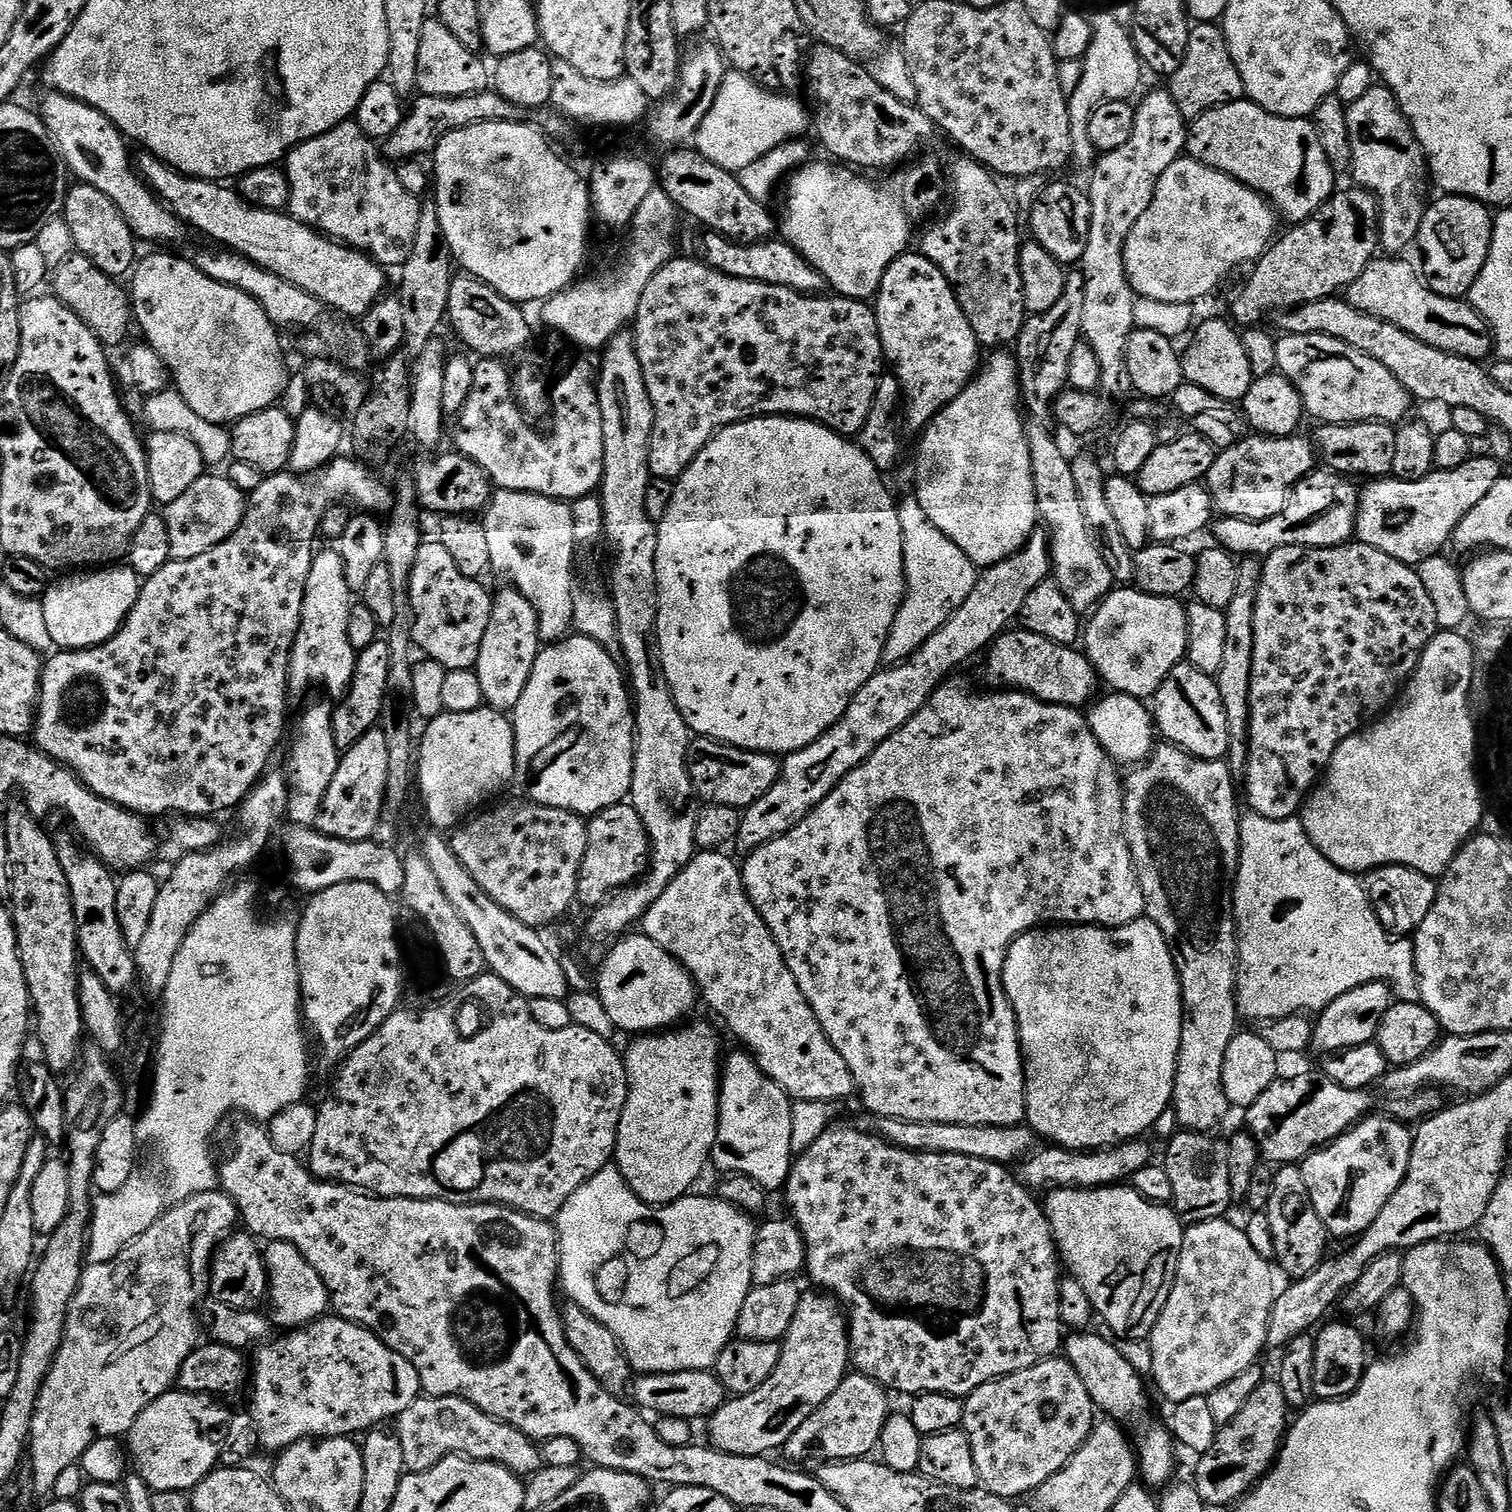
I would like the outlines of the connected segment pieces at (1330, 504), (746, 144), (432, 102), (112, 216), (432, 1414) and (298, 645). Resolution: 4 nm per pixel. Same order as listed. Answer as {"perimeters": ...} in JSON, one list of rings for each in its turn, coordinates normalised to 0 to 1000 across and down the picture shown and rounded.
{"perimeters":[[[[868,311],[857,319],[851,335],[843,343],[822,344],[815,341],[807,341],[801,347],[804,359],[818,369],[831,368],[835,369],[848,361],[864,362],[882,362],[892,359],[897,351],[897,335],[899,331],[897,321],[892,315],[883,312]]],[[[482,47],[475,60],[475,65],[472,65],[472,70],[470,70],[470,75],[462,83],[460,100],[481,114],[489,115],[496,107],[501,107],[504,102],[509,102],[509,99],[520,94],[530,92],[534,85],[535,87],[535,72],[524,65],[526,65],[505,58],[489,48]]],[[[327,60],[317,61],[315,63],[301,63],[300,65],[276,63],[272,67],[272,71],[271,69],[263,86],[261,86],[261,89],[258,89],[256,93],[253,93],[254,104],[257,107],[267,107],[282,104],[288,101],[291,93],[295,91],[295,89],[319,81],[339,79],[343,74],[343,72],[337,66]]],[[[59,122],[48,122],[45,126],[41,144],[48,152],[50,165],[54,169],[60,170],[68,181],[75,184],[82,184],[87,181],[91,172],[91,160],[85,148],[70,128]]],[[[279,923],[263,937],[262,945],[266,954],[267,970],[271,974],[286,972],[297,962],[331,968],[345,978],[356,973],[360,968],[354,953],[304,923]]],[[[210,364],[206,368],[205,382],[202,382],[201,403],[197,414],[193,435],[190,439],[190,456],[194,461],[198,460],[203,455],[210,452],[217,458],[229,458],[235,445],[237,430],[231,425],[230,415],[234,395],[233,387],[229,382],[229,374],[224,364]]]]}

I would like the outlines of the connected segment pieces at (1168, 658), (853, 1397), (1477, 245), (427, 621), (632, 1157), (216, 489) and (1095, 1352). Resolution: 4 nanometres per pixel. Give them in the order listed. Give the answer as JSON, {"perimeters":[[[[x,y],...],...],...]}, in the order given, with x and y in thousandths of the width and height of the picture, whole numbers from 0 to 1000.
{"perimeters":[[[[741,388],[733,392],[719,408],[716,415],[716,431],[725,441],[726,448],[733,452],[736,458],[752,460],[759,464],[764,461],[769,451],[786,433],[786,403],[776,394],[761,394],[751,388]]],[[[564,907],[559,910],[552,922],[549,923],[549,925],[525,946],[517,957],[518,962],[524,966],[523,966],[524,969],[534,970],[532,968],[536,968],[536,966],[540,966],[539,967],[568,966],[576,964],[580,960],[579,926],[577,923],[571,923],[571,915],[573,916],[573,911],[569,907]]],[[[955,128],[952,131],[953,132],[948,132],[945,134],[939,150],[938,162],[942,166],[940,182],[944,190],[952,196],[968,197],[973,194],[978,181],[980,181],[980,176],[983,176],[987,162],[988,143],[985,136],[971,130]]],[[[290,358],[278,359],[272,380],[269,384],[272,396],[272,421],[282,436],[290,438],[297,444],[314,442],[316,438],[326,397],[317,386],[300,374],[295,361]]],[[[454,677],[446,681],[426,684],[419,687],[421,688],[413,698],[413,707],[415,709],[415,726],[409,745],[406,770],[411,779],[414,779],[417,787],[419,787],[425,795],[435,798],[445,796],[460,786],[458,785],[460,780],[465,776],[466,772],[469,772],[475,750],[478,711],[476,688],[468,677]]],[[[136,313],[123,324],[118,329],[115,329],[107,339],[110,349],[112,351],[112,366],[114,370],[125,370],[131,369],[131,366],[136,366],[136,364],[142,364],[155,351],[157,351],[161,345],[163,328],[151,319],[150,314],[140,315]]],[[[722,882],[707,883],[702,892],[703,896],[709,901],[710,906],[713,906],[713,911],[716,911],[718,919],[721,919],[721,925],[726,932],[729,936],[730,934],[733,936],[731,937],[738,940],[750,938],[759,926],[753,906],[737,892],[739,890],[732,883],[730,883],[731,884],[720,883]]]]}

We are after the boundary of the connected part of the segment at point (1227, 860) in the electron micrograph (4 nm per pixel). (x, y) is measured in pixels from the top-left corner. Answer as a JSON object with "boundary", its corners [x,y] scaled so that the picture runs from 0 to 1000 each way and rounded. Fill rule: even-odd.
{"boundary":[[[772,491],[763,495],[761,500],[756,505],[749,507],[747,513],[743,514],[743,520],[743,551],[745,557],[747,560],[747,565],[750,570],[750,575],[753,578],[753,586],[755,586],[757,592],[757,603],[759,608],[765,610],[766,615],[771,620],[778,637],[778,642],[780,644],[780,657],[783,663],[783,675],[782,676],[782,687],[778,700],[778,715],[775,722],[774,732],[778,733],[778,738],[780,740],[780,745],[787,749],[801,749],[810,741],[810,737],[813,735],[813,731],[811,726],[811,721],[808,718],[808,702],[811,702],[811,694],[819,682],[819,667],[817,666],[817,639],[820,634],[820,623],[817,618],[817,603],[815,599],[815,589],[817,587],[817,576],[820,572],[820,543],[821,536],[817,532],[819,519],[816,515],[812,502],[798,503],[788,500],[786,497]]]}

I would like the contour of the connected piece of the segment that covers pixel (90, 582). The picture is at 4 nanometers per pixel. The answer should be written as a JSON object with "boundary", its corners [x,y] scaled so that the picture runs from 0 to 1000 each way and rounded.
{"boundary":[[[66,374],[63,377],[50,377],[42,380],[40,384],[35,383],[26,397],[28,406],[30,406],[30,415],[33,417],[35,427],[40,430],[54,430],[69,426],[85,411],[86,403],[91,398],[94,388],[93,382],[84,374]]]}

